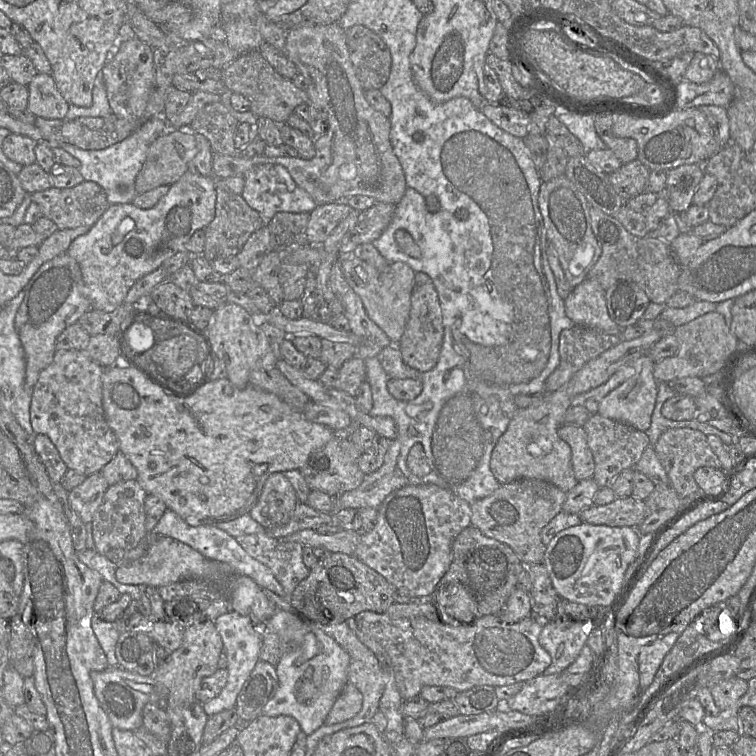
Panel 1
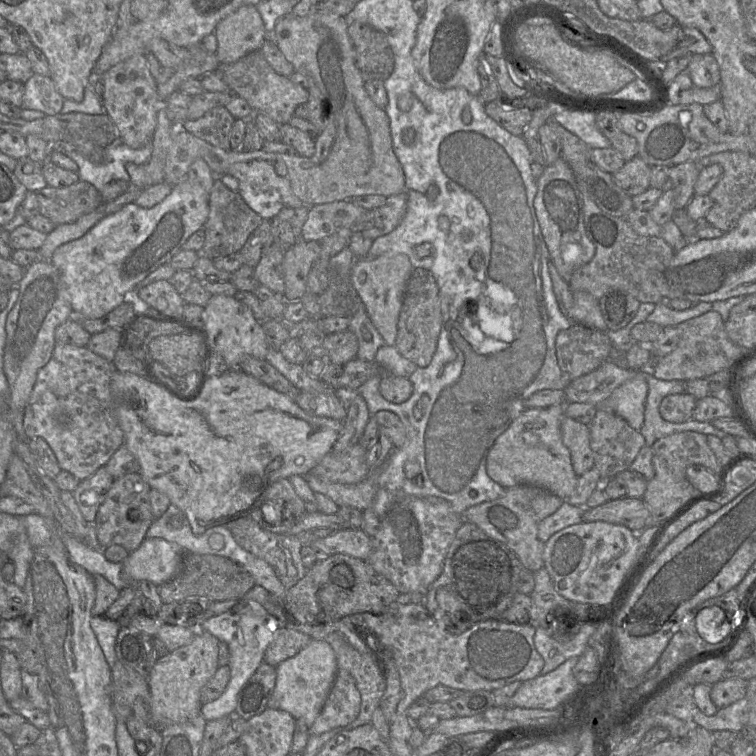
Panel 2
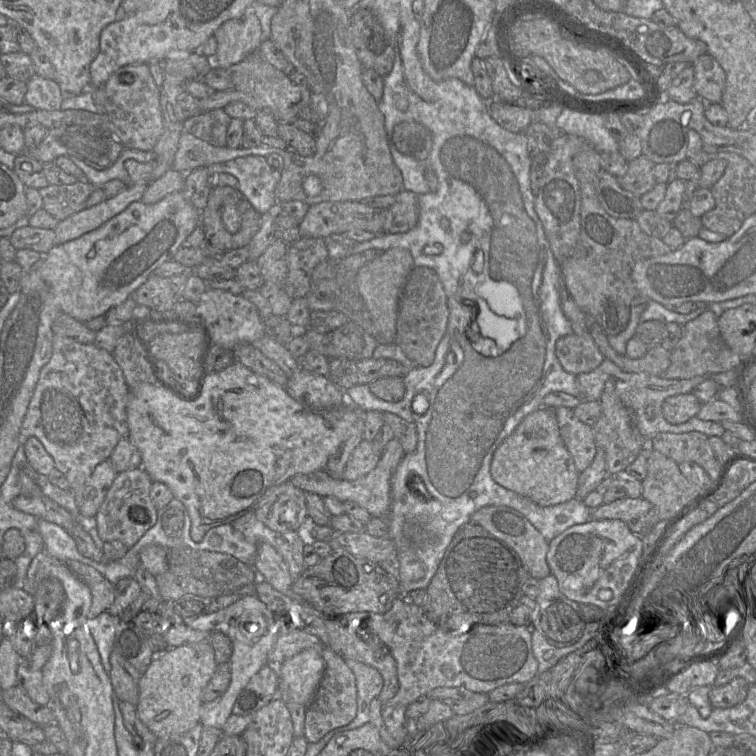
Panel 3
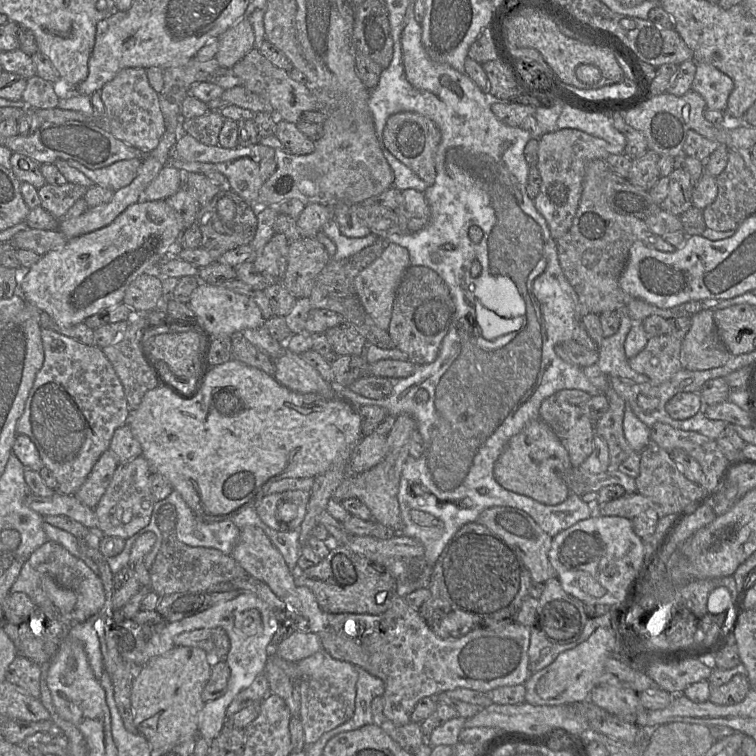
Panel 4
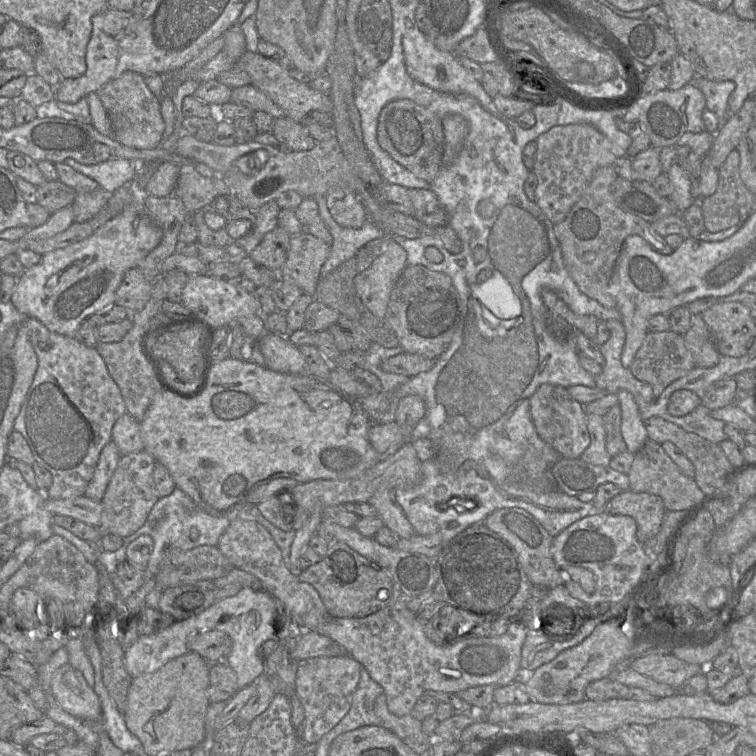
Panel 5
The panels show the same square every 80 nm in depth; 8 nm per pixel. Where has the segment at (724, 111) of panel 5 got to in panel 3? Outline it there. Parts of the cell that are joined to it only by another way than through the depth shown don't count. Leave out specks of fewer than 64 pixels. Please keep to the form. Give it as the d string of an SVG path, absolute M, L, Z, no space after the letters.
M709 54L699 56L693 63L694 90L707 104L720 104L726 75L720 64Z

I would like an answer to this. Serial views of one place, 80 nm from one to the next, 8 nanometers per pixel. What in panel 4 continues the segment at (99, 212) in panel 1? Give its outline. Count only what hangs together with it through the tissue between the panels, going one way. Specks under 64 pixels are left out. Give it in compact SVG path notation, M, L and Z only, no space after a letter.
M67 182L63 185L45 184L38 189L40 206L58 220L64 218L74 203L87 192L85 186Z

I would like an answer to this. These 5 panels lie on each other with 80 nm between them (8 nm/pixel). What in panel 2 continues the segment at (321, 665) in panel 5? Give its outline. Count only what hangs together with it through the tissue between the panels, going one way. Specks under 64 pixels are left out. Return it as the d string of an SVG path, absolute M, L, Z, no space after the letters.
M345 669L337 670L335 681L325 704L309 727L310 735L320 735L339 726L346 726L360 713L361 695L354 678Z

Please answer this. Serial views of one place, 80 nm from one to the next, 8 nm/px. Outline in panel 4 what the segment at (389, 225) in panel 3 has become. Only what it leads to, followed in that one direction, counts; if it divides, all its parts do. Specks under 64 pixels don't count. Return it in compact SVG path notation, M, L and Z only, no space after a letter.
M414 189L402 191L402 203L393 211L405 219L408 232L421 230L430 220L430 207L424 193Z

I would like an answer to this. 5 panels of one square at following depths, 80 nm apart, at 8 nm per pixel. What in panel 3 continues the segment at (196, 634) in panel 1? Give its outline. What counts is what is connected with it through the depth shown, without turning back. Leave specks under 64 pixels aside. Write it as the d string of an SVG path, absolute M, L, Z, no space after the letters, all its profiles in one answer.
M210 642L168 648L155 655L139 681L136 711L139 719L160 738L182 734L200 722L202 691L212 678L217 662Z

